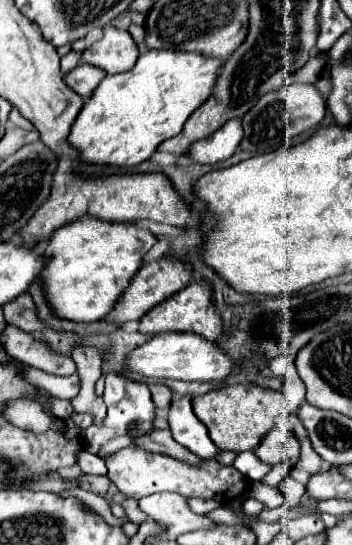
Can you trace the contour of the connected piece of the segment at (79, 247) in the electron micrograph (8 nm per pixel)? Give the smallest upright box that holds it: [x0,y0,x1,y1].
[39,219,155,323]

